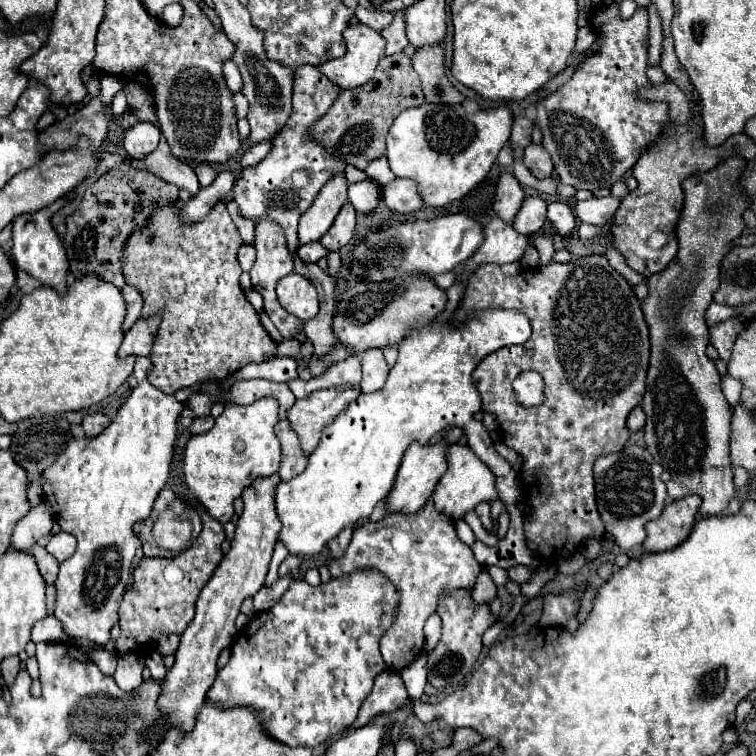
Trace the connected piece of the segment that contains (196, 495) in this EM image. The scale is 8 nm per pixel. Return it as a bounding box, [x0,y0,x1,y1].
[184,396,280,524]

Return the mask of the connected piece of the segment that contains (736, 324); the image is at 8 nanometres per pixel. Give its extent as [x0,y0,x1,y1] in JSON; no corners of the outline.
[710,318,744,360]

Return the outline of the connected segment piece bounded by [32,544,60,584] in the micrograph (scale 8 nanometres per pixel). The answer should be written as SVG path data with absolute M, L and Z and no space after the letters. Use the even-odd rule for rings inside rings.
M38 544L32 546L32 556L34 556L34 560L38 564L38 570L40 570L42 578L46 580L46 584L54 584L56 576L58 576L58 566L60 566L58 560L54 560L54 556L48 554L48 550L38 546Z

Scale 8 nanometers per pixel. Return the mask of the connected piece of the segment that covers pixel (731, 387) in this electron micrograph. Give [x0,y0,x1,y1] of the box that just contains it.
[722,374,742,406]

